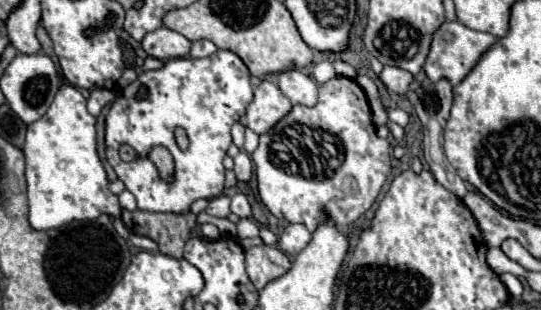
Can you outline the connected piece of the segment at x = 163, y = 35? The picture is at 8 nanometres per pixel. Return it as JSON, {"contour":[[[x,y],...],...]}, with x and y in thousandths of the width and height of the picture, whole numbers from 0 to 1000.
{"contour":[[[294,87],[294,94],[279,100],[279,106],[272,106],[264,119],[261,145],[264,145],[264,165],[275,184],[312,197],[312,190],[323,190],[323,184],[346,184],[353,132],[342,126],[327,100],[316,100],[309,87]]]}

